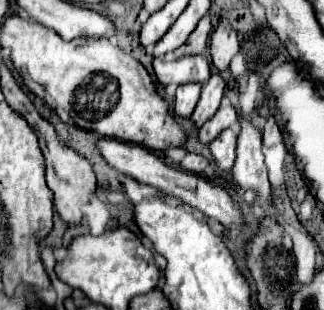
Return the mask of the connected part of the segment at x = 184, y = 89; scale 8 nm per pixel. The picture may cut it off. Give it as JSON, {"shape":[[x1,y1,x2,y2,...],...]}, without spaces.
{"shape":[[182,84,176,90,176,102,174,102,174,112,182,118,190,118,194,112,198,98,200,98,200,84]]}

